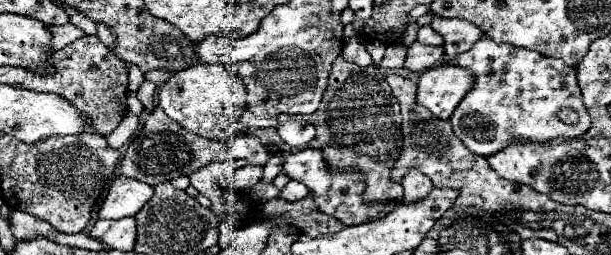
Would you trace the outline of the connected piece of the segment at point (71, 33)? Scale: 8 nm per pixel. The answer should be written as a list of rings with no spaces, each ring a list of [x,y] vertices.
[[[63,24],[63,26],[47,26],[53,34],[53,40],[51,40],[51,52],[57,52],[61,48],[65,48],[67,44],[75,42],[77,38],[83,38],[83,30],[79,30],[77,26],[73,24]]]

